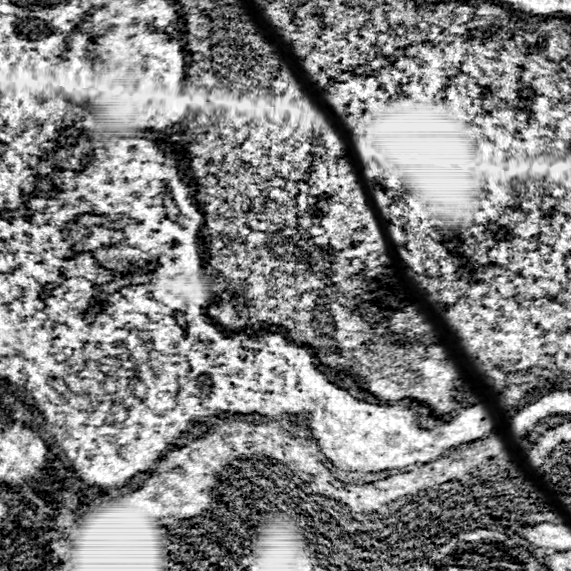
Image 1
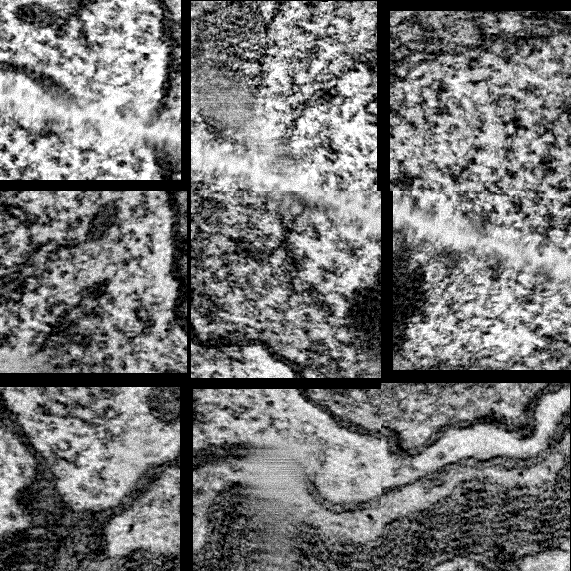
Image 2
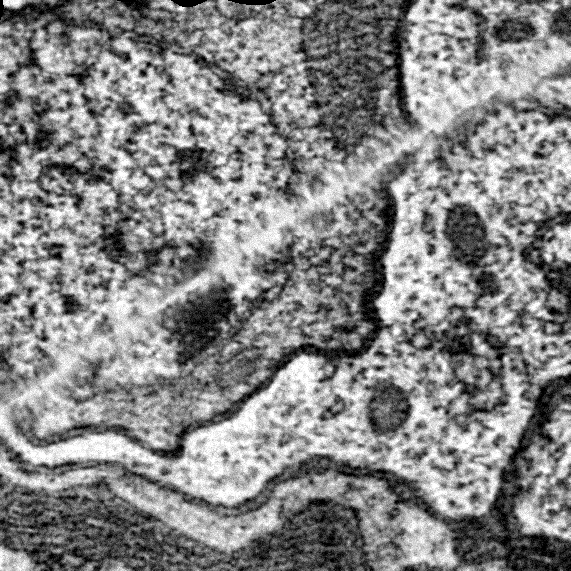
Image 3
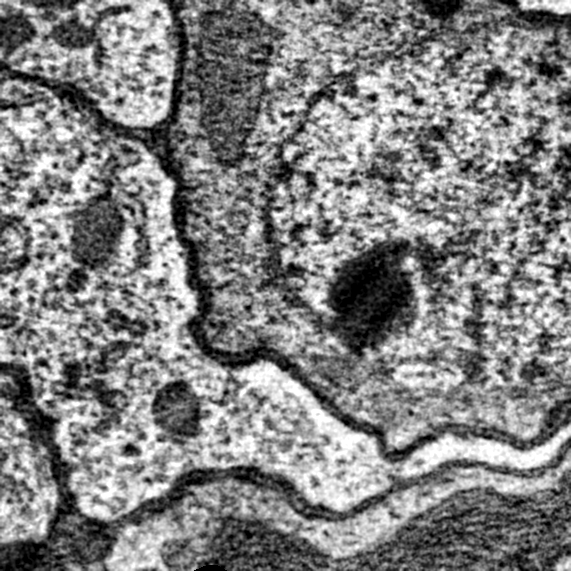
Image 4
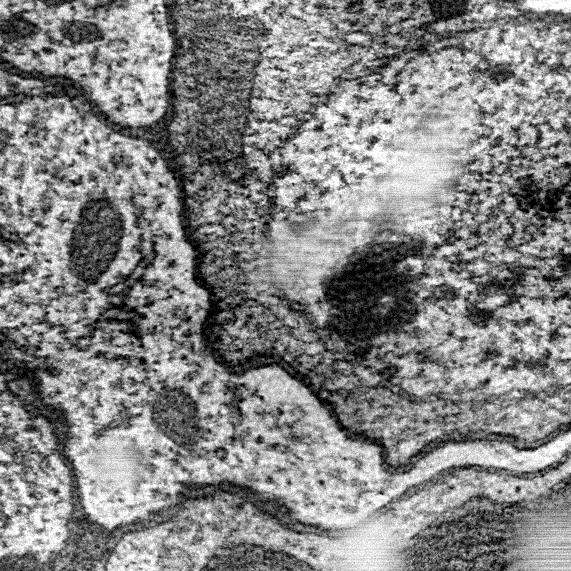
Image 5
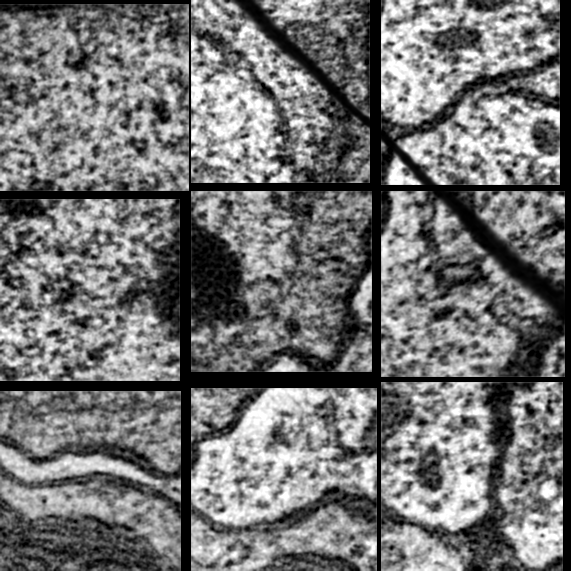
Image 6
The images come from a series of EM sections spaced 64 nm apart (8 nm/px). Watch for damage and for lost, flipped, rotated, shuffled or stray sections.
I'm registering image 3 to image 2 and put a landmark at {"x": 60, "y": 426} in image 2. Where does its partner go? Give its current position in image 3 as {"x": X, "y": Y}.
{"x": 496, "y": 424}

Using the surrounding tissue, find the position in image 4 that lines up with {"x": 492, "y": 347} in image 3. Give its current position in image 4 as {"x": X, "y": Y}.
{"x": 72, "y": 343}

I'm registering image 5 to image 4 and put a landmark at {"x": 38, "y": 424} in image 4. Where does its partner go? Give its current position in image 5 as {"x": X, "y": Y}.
{"x": 40, "y": 425}

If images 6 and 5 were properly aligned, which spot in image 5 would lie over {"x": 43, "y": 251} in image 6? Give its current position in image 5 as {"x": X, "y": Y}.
{"x": 525, "y": 244}

